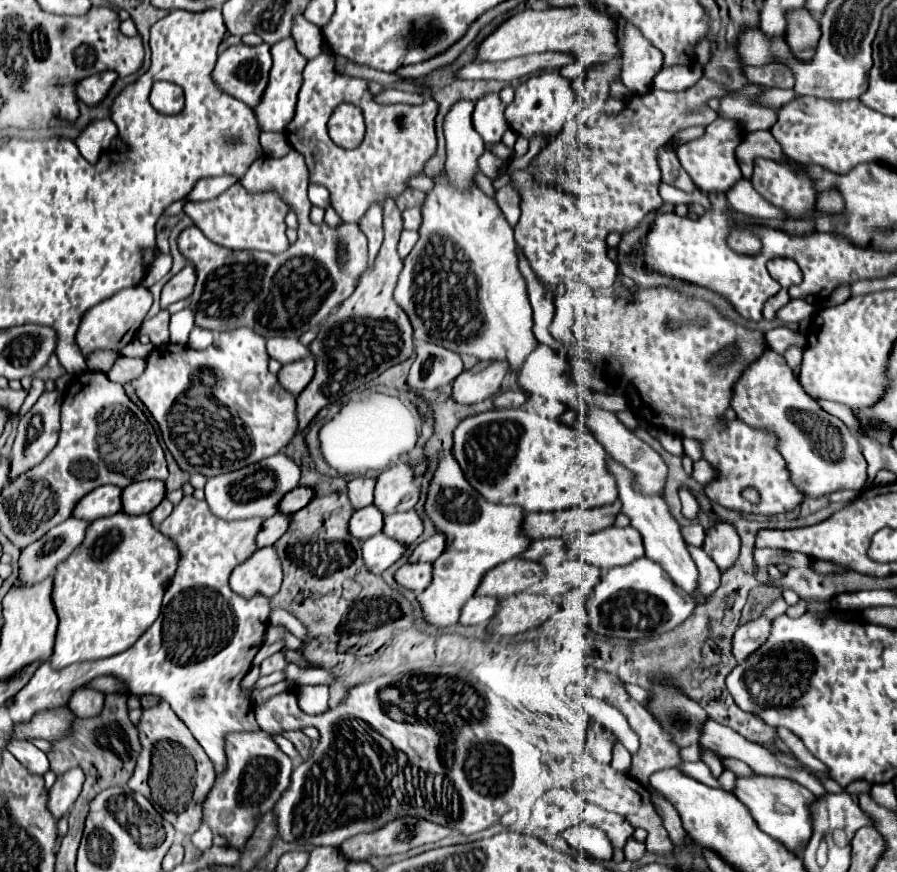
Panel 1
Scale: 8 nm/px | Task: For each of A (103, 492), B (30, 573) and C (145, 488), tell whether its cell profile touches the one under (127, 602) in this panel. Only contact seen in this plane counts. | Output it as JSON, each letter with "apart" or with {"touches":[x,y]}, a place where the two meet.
{"A":{"touches":[106,515]},"B":{"touches":[72,551]},"C":{"touches":[134,515]}}

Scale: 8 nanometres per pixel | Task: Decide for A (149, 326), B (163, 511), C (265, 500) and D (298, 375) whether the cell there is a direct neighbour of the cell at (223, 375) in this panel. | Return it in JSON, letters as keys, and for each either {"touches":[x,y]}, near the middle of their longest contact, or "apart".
{"A":{"touches":[163,344]},"B":"apart","C":{"touches":[246,465]},"D":{"touches":[284,387]}}

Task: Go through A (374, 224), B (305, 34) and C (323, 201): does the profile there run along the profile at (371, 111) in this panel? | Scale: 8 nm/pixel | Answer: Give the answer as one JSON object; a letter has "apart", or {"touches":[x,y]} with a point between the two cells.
{"A":{"touches":[368,209]},"B":{"touches":[315,57]},"C":{"touches":[327,189]}}

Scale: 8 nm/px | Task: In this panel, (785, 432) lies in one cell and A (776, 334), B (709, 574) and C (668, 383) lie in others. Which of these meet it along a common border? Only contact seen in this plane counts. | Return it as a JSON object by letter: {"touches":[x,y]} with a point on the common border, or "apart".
{"A":{"touches":[786,349]},"B":"apart","C":{"touches":[778,450]}}

